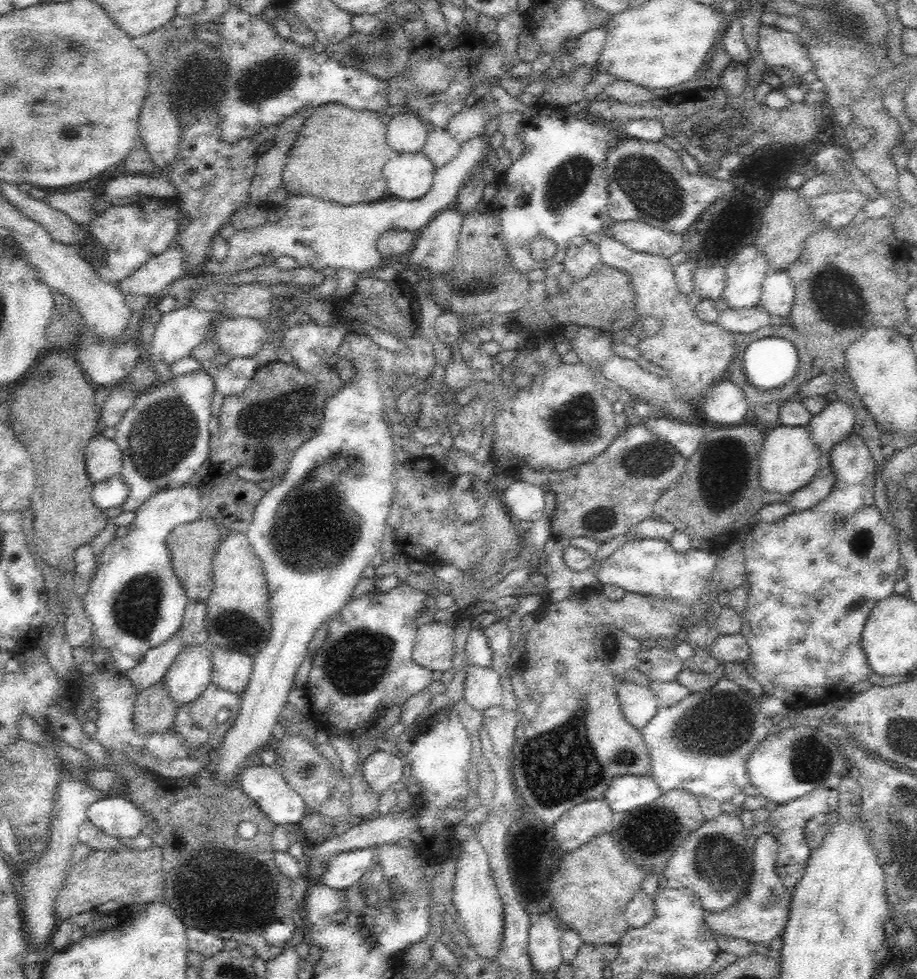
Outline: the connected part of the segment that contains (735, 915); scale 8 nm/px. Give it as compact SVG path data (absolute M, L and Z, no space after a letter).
M769 833L758 837L755 849L752 850L753 875L746 896L726 910L717 913L707 911L705 914L706 925L712 931L712 936L726 935L744 939L752 945L768 946L771 940L783 934L789 919L792 894L784 887L777 873L778 847L776 837Z

